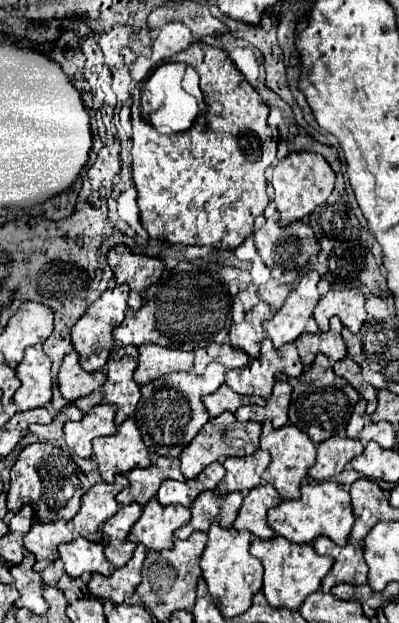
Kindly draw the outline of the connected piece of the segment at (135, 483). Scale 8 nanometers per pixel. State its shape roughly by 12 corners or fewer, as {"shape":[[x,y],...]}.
{"shape":[[157,457],[127,475],[119,505],[145,505],[165,479],[185,481],[179,459]]}

